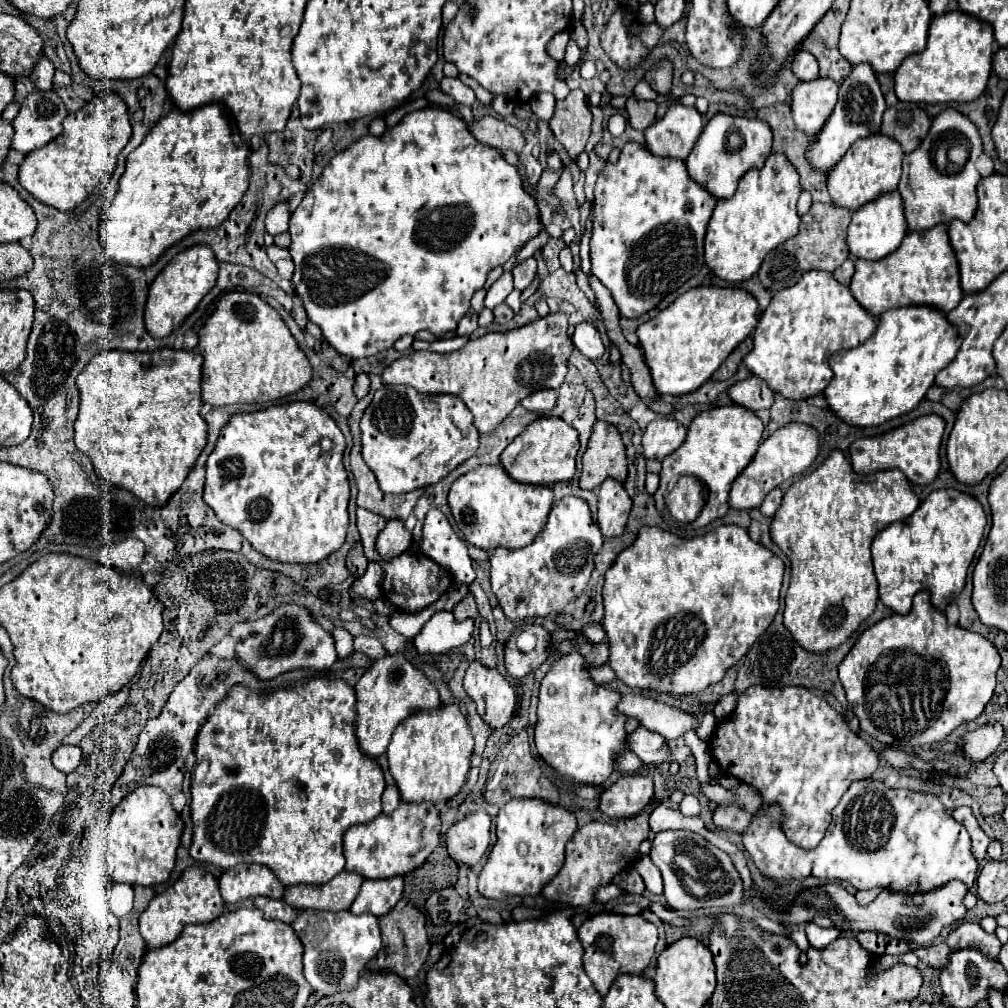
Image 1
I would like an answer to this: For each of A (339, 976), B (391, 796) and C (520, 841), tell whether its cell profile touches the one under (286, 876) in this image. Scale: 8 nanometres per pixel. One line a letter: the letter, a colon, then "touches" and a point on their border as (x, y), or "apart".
A: apart
B: touches (381, 798)
C: apart

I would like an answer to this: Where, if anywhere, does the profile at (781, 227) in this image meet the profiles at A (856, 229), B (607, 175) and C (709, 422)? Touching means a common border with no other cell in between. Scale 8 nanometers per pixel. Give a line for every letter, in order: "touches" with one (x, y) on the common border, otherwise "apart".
A: apart
B: touches (706, 231)
C: apart

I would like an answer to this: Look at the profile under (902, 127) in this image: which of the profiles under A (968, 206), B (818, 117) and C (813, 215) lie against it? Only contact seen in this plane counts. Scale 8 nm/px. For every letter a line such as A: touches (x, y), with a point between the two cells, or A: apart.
A: touches (923, 138)
B: apart
C: apart

